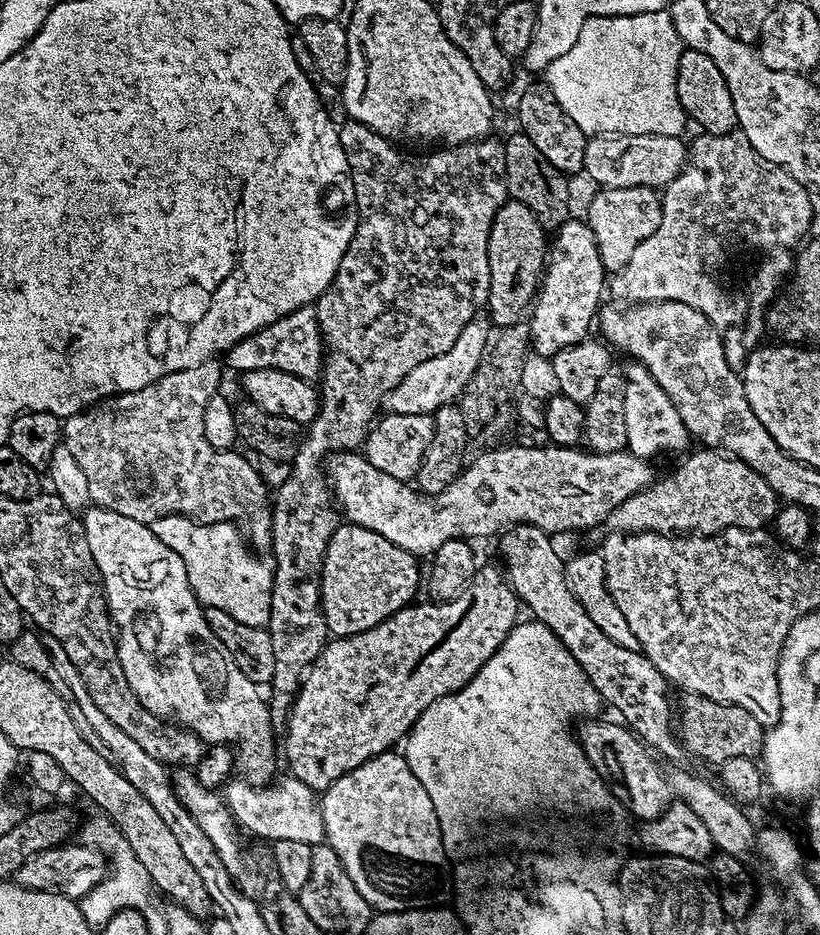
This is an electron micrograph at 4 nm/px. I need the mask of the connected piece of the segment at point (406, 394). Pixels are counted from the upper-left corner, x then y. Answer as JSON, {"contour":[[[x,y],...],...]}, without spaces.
{"contour":[[[477,318],[470,321],[466,330],[458,334],[458,339],[446,354],[438,354],[438,358],[430,358],[430,362],[422,362],[422,366],[414,366],[398,386],[383,393],[383,411],[388,414],[422,414],[431,416],[444,404],[453,403],[461,394],[462,388],[471,383],[473,377],[481,371],[482,349],[485,346],[486,332],[489,321]]]}

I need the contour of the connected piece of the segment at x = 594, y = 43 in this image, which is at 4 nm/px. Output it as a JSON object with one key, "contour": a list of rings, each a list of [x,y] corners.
{"contour":[[[667,11],[643,12],[633,16],[592,16],[584,23],[582,30],[578,30],[578,42],[574,42],[574,46],[570,46],[570,50],[566,50],[566,54],[562,54],[562,58],[558,58],[546,69],[546,83],[550,86],[550,90],[554,90],[554,98],[558,98],[562,110],[566,110],[566,114],[570,114],[570,118],[574,118],[574,122],[578,122],[578,126],[589,137],[601,134],[615,134],[618,136],[666,134],[667,136],[680,136],[683,133],[684,124],[686,125],[684,108],[678,102],[678,94],[676,93],[676,75],[678,74],[678,66],[682,62],[680,52],[682,53],[680,35],[678,30],[674,30],[674,22]]]}

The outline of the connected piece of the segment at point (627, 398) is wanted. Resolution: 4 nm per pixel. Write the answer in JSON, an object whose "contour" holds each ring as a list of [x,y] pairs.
{"contour":[[[629,363],[629,368],[623,369],[624,379],[624,409],[626,410],[626,426],[624,431],[628,433],[628,448],[632,455],[641,458],[653,458],[663,452],[680,452],[687,444],[690,437],[682,418],[678,418],[678,410],[674,402],[658,386],[651,377],[648,369],[641,363]]]}

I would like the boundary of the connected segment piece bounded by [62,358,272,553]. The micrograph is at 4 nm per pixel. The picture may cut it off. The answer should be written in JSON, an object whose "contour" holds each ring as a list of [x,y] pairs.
{"contour":[[[213,358],[204,362],[198,362],[196,366],[190,366],[186,370],[178,370],[174,374],[166,374],[158,378],[158,382],[150,382],[150,386],[142,386],[142,390],[130,390],[129,392],[119,392],[116,396],[105,396],[102,400],[97,400],[95,404],[87,407],[82,412],[75,412],[67,417],[62,424],[62,444],[69,448],[74,454],[74,459],[78,466],[86,473],[86,482],[90,485],[90,498],[92,504],[107,508],[110,512],[126,514],[126,518],[134,518],[138,522],[150,525],[153,520],[163,516],[185,516],[191,520],[196,520],[200,524],[233,524],[236,531],[257,553],[267,553],[272,547],[272,505],[270,503],[270,488],[264,485],[264,480],[260,477],[260,472],[247,460],[247,455],[239,456],[236,450],[226,448],[215,448],[206,442],[206,434],[202,430],[202,410],[206,410],[206,402],[210,402],[212,396],[217,395],[220,384],[220,364],[219,359]]]}

